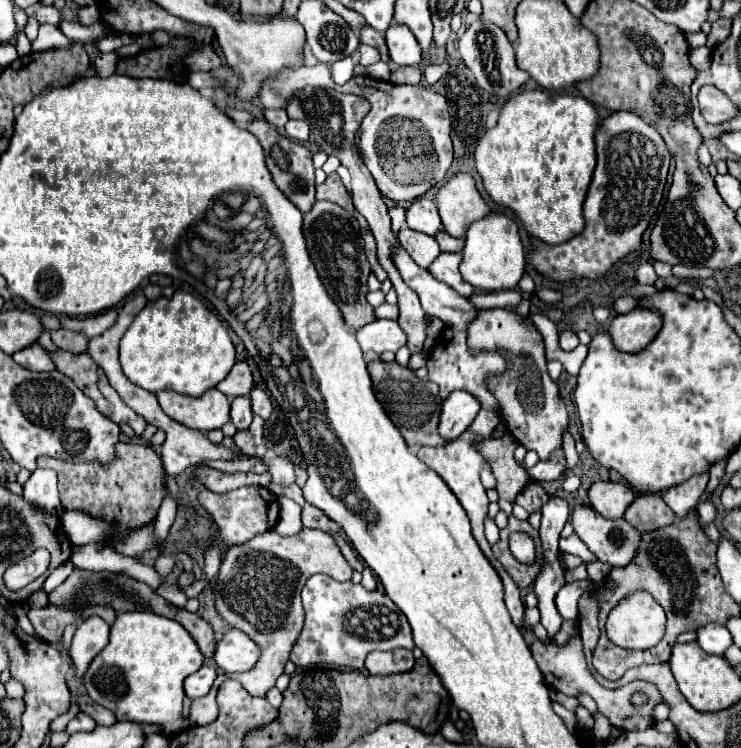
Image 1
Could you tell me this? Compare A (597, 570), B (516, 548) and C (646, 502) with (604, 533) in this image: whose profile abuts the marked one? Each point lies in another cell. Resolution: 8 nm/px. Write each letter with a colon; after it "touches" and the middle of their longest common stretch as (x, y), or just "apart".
A: touches (603, 562)
B: apart
C: touches (632, 524)

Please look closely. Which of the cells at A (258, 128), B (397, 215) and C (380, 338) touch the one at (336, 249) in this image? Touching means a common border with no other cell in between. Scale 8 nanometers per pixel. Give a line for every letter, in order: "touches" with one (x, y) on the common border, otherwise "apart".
A: touches (310, 209)
B: apart
C: touches (364, 325)

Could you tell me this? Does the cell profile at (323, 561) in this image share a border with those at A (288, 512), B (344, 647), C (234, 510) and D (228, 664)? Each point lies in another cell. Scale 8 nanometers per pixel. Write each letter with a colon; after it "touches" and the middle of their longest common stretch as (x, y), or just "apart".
A: touches (286, 535)
B: touches (302, 603)
C: touches (252, 537)
D: touches (256, 646)

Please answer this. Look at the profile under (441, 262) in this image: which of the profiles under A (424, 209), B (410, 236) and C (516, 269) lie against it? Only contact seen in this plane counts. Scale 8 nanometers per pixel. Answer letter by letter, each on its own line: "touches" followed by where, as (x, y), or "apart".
A: apart
B: touches (433, 260)
C: touches (461, 274)

